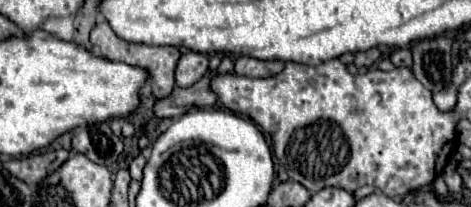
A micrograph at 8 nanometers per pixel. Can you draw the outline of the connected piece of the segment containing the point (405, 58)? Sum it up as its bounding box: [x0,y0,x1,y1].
[390,48,412,68]

